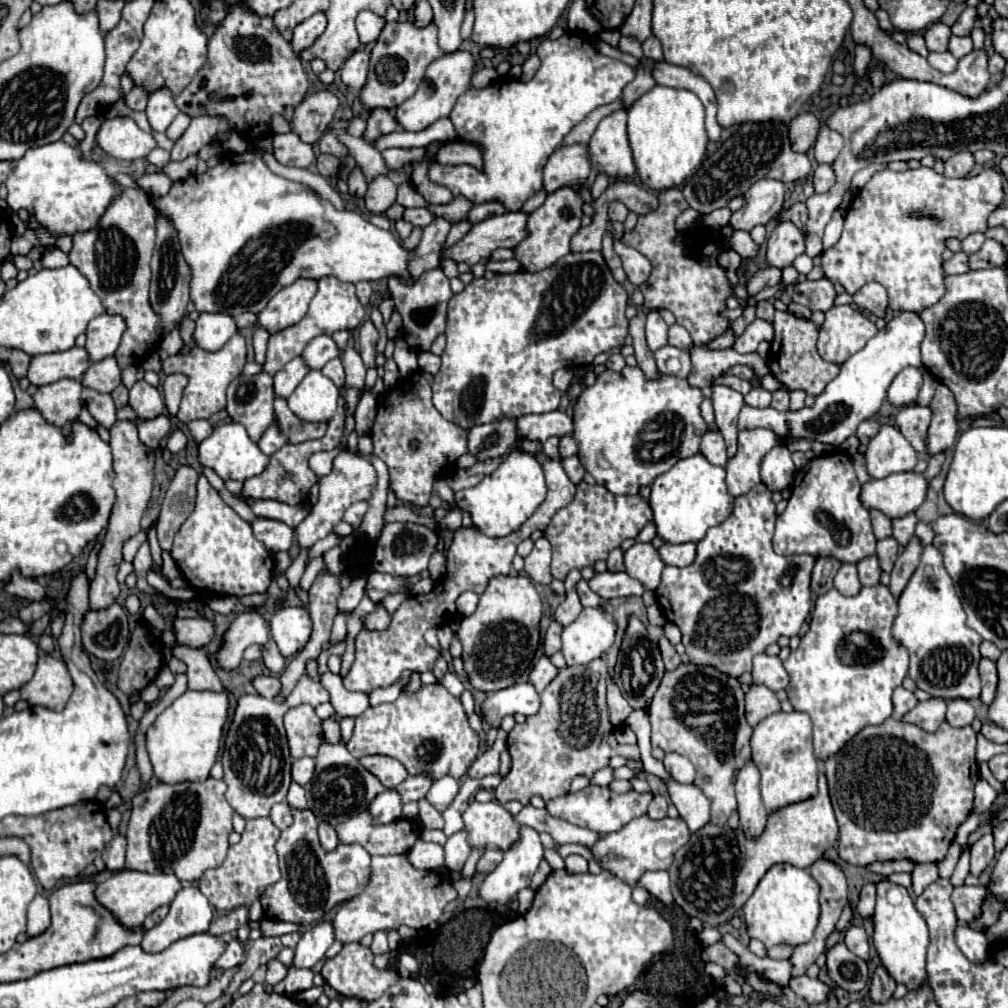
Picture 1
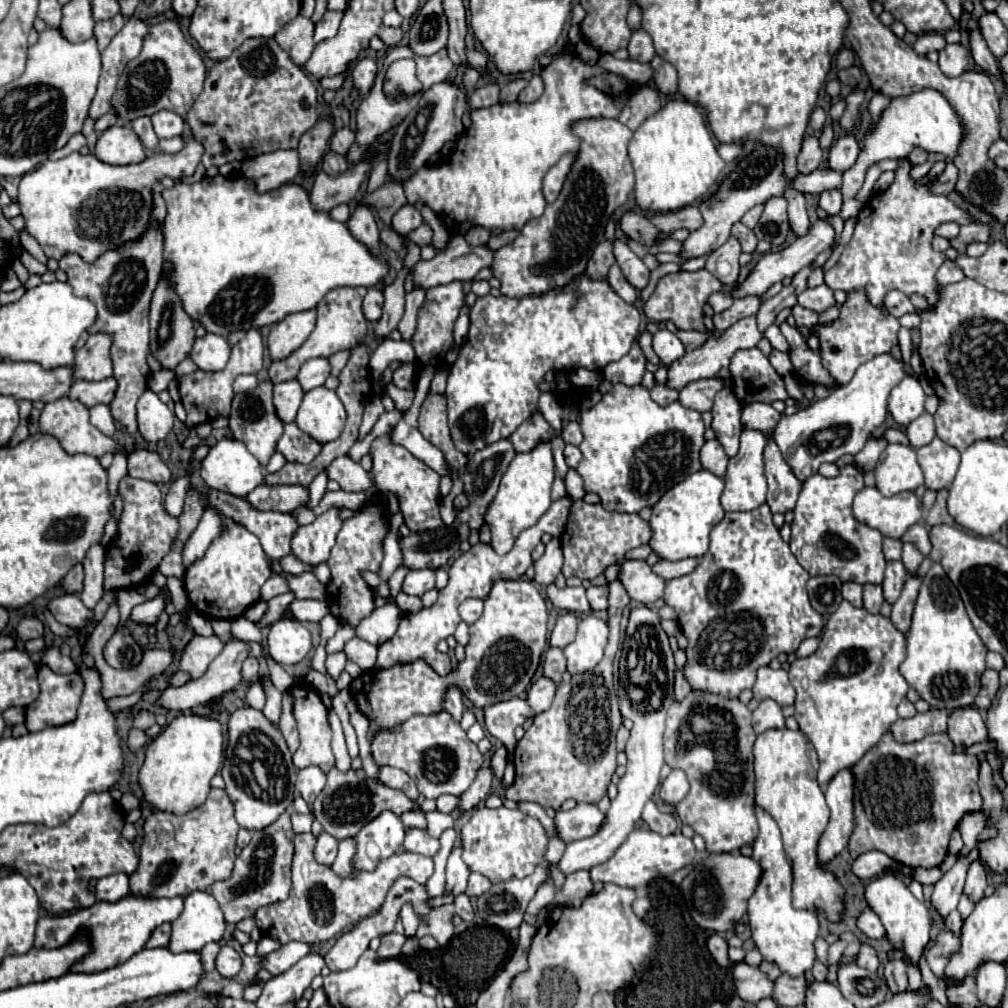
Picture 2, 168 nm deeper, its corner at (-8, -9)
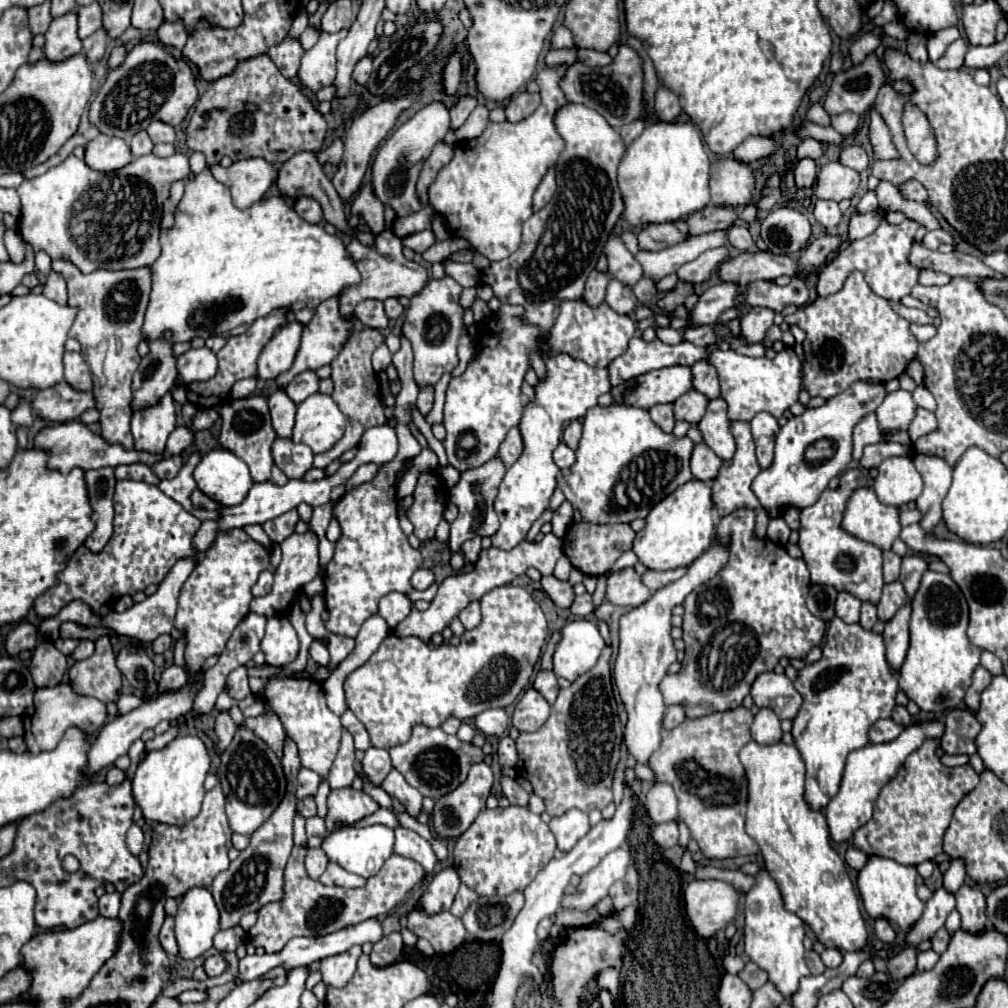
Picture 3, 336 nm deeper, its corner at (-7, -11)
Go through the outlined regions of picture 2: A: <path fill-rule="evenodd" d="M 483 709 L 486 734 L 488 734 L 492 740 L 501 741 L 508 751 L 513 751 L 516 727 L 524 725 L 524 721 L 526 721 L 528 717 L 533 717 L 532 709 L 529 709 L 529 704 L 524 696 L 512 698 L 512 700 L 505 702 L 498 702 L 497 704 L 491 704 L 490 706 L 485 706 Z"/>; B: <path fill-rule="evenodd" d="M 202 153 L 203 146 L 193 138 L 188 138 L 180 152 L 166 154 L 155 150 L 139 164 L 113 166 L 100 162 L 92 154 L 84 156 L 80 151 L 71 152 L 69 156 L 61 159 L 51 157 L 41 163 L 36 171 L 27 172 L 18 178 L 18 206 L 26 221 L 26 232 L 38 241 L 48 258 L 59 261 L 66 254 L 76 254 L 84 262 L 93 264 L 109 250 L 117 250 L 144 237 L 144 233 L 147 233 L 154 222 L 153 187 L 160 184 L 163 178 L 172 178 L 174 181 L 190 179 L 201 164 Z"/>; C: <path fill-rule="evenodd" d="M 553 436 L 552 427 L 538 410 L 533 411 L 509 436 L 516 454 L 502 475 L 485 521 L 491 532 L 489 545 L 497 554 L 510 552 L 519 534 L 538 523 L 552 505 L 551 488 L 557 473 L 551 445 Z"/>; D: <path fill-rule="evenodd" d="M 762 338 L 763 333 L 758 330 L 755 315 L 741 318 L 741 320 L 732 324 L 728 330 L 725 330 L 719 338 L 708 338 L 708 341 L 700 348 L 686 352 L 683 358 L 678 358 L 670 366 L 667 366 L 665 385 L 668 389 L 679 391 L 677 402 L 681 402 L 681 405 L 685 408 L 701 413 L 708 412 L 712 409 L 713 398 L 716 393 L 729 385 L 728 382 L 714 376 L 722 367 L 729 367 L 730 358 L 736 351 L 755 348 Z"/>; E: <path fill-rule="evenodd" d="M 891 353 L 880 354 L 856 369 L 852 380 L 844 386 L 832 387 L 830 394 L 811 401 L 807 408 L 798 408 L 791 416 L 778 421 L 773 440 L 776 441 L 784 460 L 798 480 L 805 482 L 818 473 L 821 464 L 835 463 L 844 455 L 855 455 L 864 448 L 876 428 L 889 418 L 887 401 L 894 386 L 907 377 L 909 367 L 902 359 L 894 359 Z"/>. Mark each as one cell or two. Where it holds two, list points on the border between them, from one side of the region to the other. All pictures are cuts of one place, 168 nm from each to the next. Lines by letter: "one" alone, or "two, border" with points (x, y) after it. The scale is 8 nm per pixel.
A: one
B: one
C: two, border (550, 441), (538, 441), (527, 451), (516, 453)
D: two, border (713, 377), (690, 381), (679, 391)
E: one

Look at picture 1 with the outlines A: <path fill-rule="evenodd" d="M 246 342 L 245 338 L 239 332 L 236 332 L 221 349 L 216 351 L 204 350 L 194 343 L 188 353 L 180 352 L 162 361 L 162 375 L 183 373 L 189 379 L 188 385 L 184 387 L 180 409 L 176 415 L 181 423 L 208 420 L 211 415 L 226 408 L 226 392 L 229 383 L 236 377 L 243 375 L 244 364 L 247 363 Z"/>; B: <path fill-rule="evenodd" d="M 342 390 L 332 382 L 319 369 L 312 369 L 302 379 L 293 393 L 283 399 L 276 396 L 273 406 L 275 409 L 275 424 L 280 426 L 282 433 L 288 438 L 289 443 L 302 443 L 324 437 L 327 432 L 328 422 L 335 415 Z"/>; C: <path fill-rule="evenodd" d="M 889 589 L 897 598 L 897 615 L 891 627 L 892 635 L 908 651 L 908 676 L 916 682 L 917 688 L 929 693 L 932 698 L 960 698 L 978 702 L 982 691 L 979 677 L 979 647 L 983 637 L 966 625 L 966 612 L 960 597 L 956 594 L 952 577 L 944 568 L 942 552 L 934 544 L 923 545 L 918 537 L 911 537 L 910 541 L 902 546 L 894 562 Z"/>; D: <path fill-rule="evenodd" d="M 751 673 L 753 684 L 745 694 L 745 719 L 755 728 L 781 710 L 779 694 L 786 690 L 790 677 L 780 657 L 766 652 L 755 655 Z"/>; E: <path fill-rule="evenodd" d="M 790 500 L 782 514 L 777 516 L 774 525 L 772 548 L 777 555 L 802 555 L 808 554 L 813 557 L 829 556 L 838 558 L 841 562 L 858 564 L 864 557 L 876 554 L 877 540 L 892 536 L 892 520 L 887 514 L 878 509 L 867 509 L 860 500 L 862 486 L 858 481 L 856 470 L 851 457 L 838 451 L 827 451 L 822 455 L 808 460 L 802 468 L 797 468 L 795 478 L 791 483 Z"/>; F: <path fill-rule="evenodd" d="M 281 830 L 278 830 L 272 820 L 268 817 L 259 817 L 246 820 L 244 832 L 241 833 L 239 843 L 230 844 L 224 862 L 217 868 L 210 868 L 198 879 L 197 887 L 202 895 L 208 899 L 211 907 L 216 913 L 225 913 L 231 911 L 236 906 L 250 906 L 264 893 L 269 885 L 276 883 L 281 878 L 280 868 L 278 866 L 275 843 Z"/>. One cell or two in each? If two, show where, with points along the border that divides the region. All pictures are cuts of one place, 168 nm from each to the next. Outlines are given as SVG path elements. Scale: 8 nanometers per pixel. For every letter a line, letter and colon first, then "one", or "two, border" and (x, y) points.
A: one
B: two, border (287, 399), (287, 406), (299, 418), (304, 420), (325, 420), (327, 422)
C: two, border (925, 545), (918, 564), (897, 598)
D: two, border (753, 683), (765, 684), (779, 693)
E: two, border (869, 510), (872, 531), (877, 539)
F: one

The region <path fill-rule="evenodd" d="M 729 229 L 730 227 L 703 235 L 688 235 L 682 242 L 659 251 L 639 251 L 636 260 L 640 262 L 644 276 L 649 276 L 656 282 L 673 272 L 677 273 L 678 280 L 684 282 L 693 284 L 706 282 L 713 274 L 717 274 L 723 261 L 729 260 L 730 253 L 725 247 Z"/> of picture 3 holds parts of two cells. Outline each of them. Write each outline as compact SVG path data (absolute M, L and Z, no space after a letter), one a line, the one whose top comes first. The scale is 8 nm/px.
M730 227L703 235L688 235L682 242L659 251L639 251L636 260L640 262L644 276L657 282L668 274L677 273L680 266L696 260L706 250L725 247L729 229Z
M726 247L706 250L696 260L687 262L687 264L679 267L679 270L677 270L678 280L692 282L693 284L706 282L713 274L717 274L723 261L729 260L729 254L729 250Z

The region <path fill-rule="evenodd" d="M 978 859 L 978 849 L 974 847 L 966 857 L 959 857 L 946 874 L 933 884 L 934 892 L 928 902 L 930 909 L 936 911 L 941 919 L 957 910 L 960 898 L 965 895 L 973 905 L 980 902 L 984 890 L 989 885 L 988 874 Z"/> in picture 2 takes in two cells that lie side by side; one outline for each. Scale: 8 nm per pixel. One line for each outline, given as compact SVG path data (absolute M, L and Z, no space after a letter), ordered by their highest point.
M974 847L966 857L959 857L946 874L933 884L934 892L928 902L930 909L936 911L941 919L946 919L948 914L957 910L968 872L968 867L978 859L978 849Z
M975 860L968 867L968 872L963 888L963 895L973 902L973 905L980 902L984 896L984 890L989 885L987 881L988 874L984 866L978 860Z

